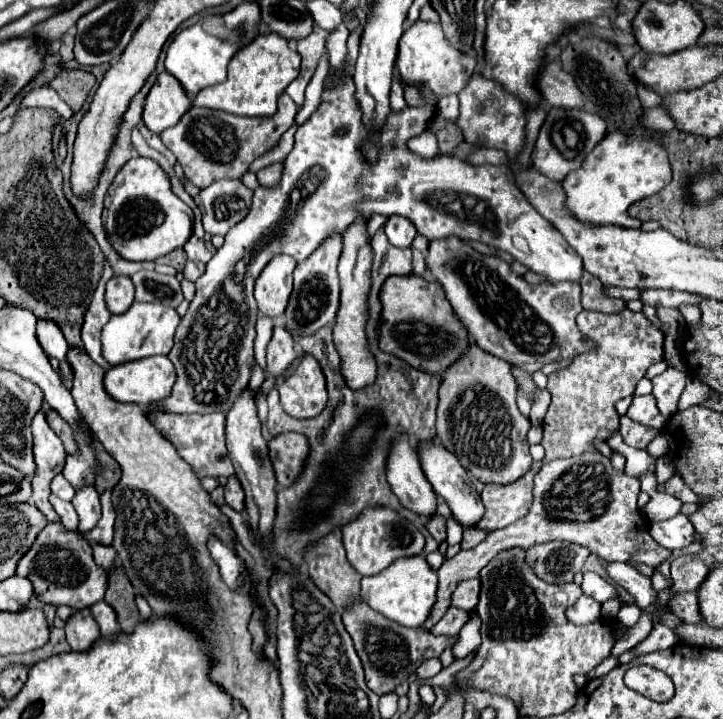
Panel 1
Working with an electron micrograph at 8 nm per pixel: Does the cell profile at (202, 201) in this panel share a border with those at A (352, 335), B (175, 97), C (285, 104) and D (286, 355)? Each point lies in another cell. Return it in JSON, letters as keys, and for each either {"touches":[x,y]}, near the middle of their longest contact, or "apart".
{"A":"apart","B":"apart","C":{"touches":[220,179]},"D":"apart"}

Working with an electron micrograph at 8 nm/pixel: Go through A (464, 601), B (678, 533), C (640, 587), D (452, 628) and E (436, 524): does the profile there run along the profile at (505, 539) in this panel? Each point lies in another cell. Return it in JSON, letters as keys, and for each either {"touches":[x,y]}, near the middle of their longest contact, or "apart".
{"A":{"touches":[456,588]},"B":{"touches":[656,541]},"C":{"touches":[615,561]},"D":{"touches":[439,619]},"E":"apart"}

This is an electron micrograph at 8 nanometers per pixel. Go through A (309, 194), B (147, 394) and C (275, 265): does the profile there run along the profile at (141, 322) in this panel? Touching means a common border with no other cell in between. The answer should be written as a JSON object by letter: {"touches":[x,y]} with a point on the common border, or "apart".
{"A":{"touches":[174,336]},"B":{"touches":[138,359]},"C":"apart"}

